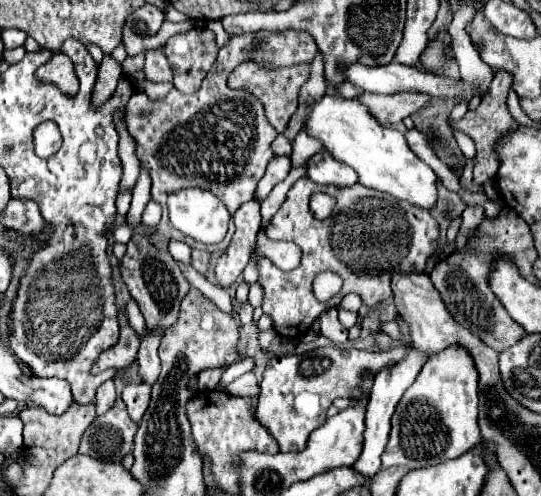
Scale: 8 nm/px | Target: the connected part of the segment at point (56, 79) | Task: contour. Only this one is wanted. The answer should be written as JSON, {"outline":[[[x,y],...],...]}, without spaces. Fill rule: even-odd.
{"outline":[[[55,54],[47,64],[37,70],[37,78],[53,82],[63,94],[73,96],[79,90],[79,81],[73,71],[73,63],[63,54]]]}

